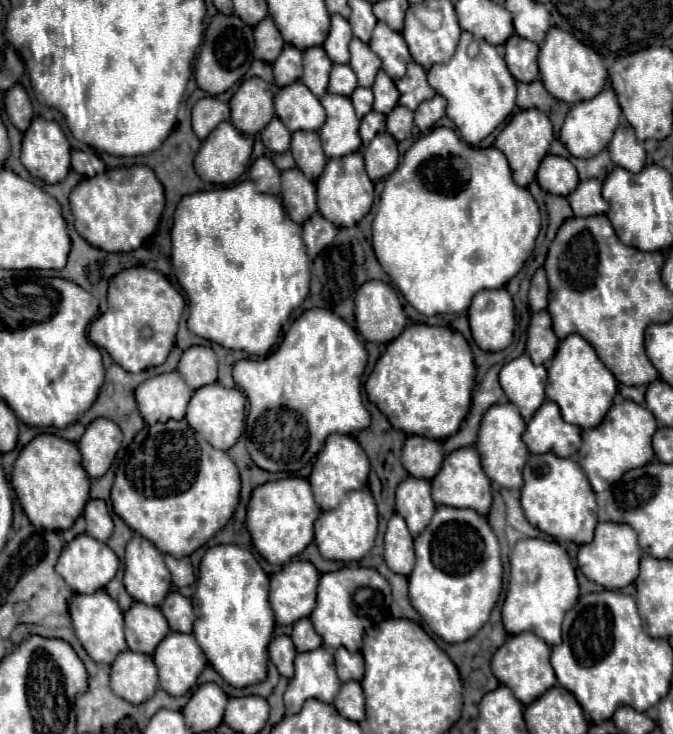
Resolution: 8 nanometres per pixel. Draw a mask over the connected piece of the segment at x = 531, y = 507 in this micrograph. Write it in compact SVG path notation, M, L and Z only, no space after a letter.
M552 453L534 455L524 467L524 487L522 487L522 509L530 525L538 527L546 535L560 543L590 543L598 523L596 495L576 461L554 457Z

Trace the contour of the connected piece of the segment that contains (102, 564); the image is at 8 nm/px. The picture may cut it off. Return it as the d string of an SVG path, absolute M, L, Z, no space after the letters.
M78 535L64 547L56 571L74 593L94 593L114 579L118 557L106 543L94 541L90 535Z

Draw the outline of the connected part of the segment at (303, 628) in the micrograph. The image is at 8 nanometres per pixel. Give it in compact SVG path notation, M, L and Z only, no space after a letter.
M302 619L302 621L294 623L292 641L294 641L294 645L300 653L302 651L314 651L314 649L322 647L322 637L314 631L314 627L308 619Z

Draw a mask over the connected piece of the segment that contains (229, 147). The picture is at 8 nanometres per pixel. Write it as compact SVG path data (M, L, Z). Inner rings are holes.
M224 121L222 125L218 125L218 129L214 129L214 133L210 133L210 137L206 137L206 141L202 141L202 147L194 159L194 169L198 177L206 183L214 183L214 185L234 183L246 171L252 155L252 147L254 147L252 135L246 137L242 131L234 129L230 121Z

